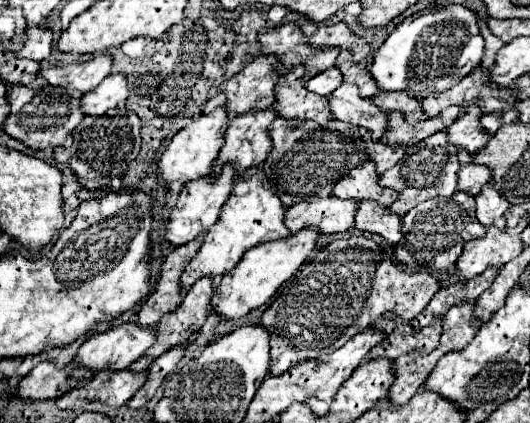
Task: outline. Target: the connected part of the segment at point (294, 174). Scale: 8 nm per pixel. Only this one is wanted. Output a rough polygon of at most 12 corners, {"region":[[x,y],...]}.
{"region":[[279,116],[265,172],[287,208],[369,160],[361,128]]}

